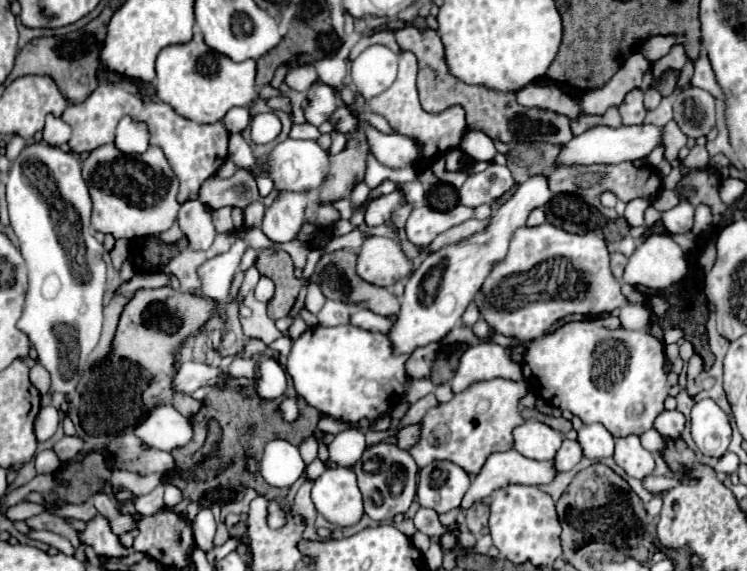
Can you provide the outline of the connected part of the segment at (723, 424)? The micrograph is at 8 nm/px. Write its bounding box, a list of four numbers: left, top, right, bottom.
[691,399,731,457]

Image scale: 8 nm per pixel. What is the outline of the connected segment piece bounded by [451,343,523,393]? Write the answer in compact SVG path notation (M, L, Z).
M479 343L469 347L459 361L459 369L451 379L453 393L465 391L469 385L479 381L489 381L495 377L503 379L521 379L521 367L513 363L507 351L495 343Z

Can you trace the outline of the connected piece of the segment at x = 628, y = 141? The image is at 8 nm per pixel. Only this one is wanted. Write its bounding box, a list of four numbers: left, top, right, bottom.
[559,125,663,165]

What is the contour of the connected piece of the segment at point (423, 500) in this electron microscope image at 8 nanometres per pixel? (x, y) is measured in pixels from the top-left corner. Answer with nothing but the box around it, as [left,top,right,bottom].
[417,461,471,513]

